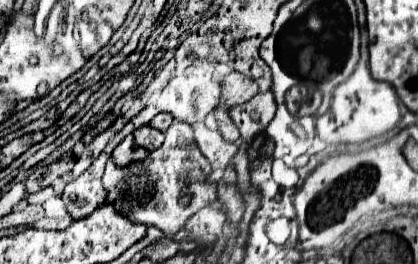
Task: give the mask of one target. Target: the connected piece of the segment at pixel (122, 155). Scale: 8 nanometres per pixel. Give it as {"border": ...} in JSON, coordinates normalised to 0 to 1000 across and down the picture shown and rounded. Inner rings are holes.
{"border":[[[309,508],[299,515],[299,530],[270,568],[270,614],[280,629],[304,629],[309,614],[323,614],[323,606],[342,606],[352,591],[352,568],[337,561],[328,538],[323,538],[323,515]]]}

